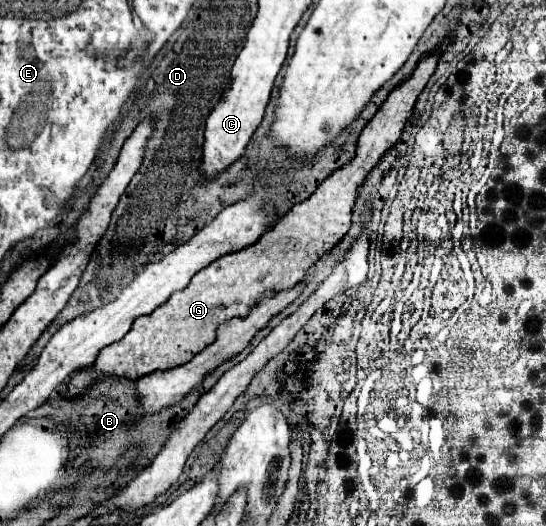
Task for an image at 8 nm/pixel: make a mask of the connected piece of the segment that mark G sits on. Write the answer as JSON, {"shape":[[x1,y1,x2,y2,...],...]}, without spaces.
{"shape":[[433,51,429,57,417,63,413,77,389,93,387,101,361,131,357,155,351,163,329,175,307,201,293,205,291,211,283,215,275,227,263,233,255,245,215,259,205,269,201,269,183,291,173,293,165,305,157,307,151,315,139,317,121,341,101,349,101,355,93,367,71,375,69,393,77,395,85,391,85,385,93,383,93,379,99,375,139,379,159,369,179,367,209,347,217,339,217,329,223,323,231,321,233,317,247,317,251,309,265,299,267,291,285,291,297,285,305,277,305,271,347,233,357,187,363,183,381,155,401,137,417,95,435,71,437,59,439,51]]}

